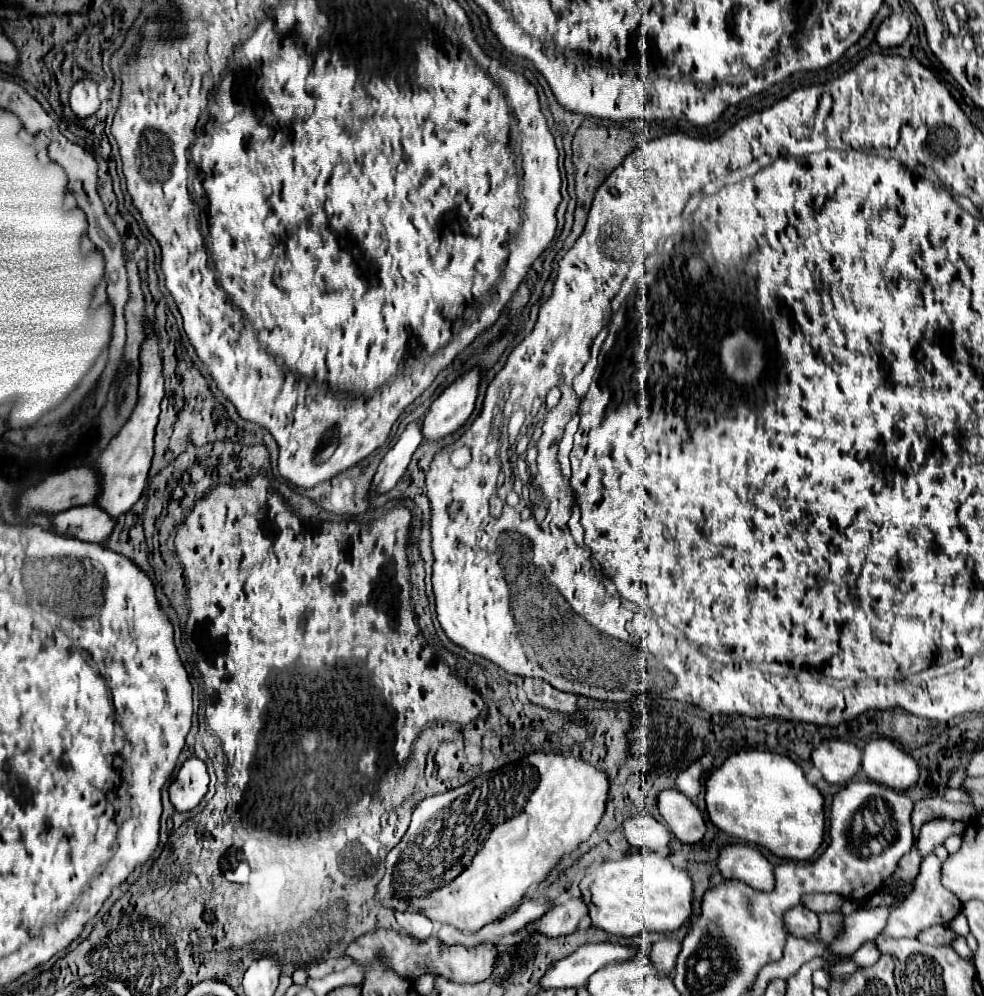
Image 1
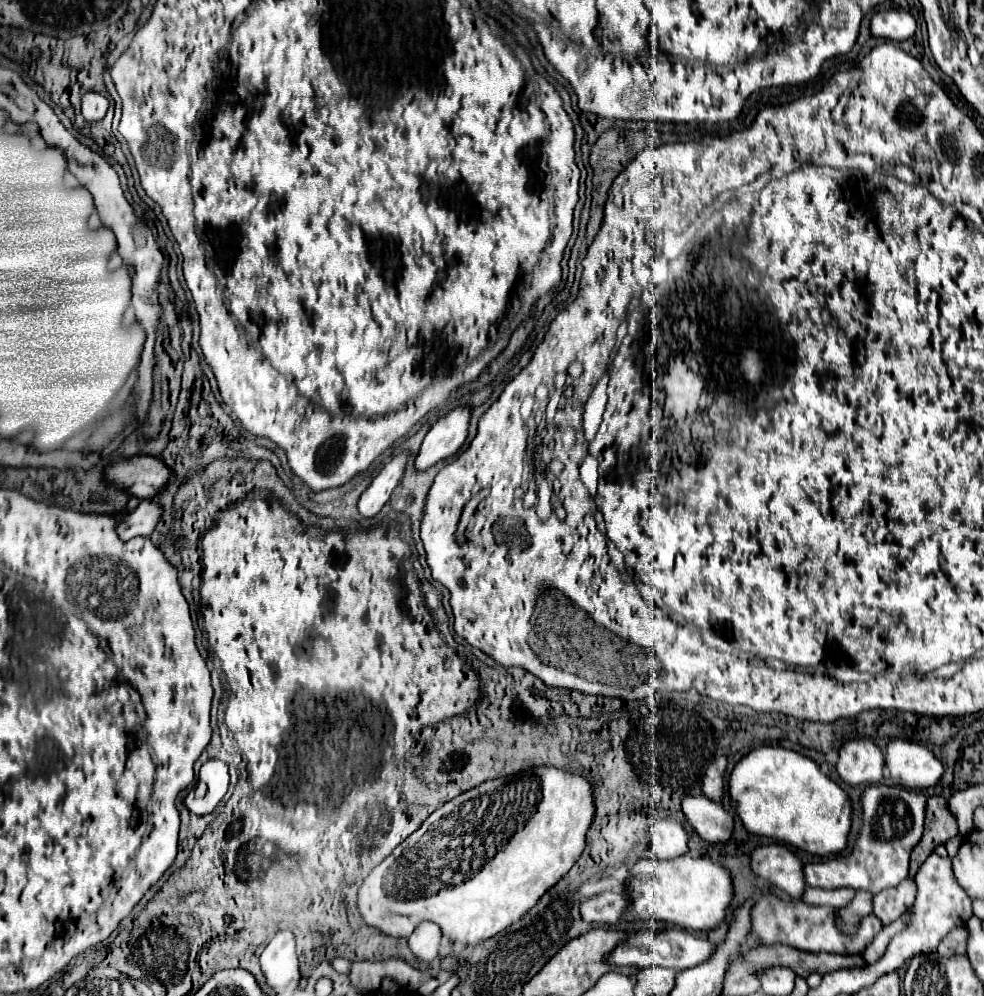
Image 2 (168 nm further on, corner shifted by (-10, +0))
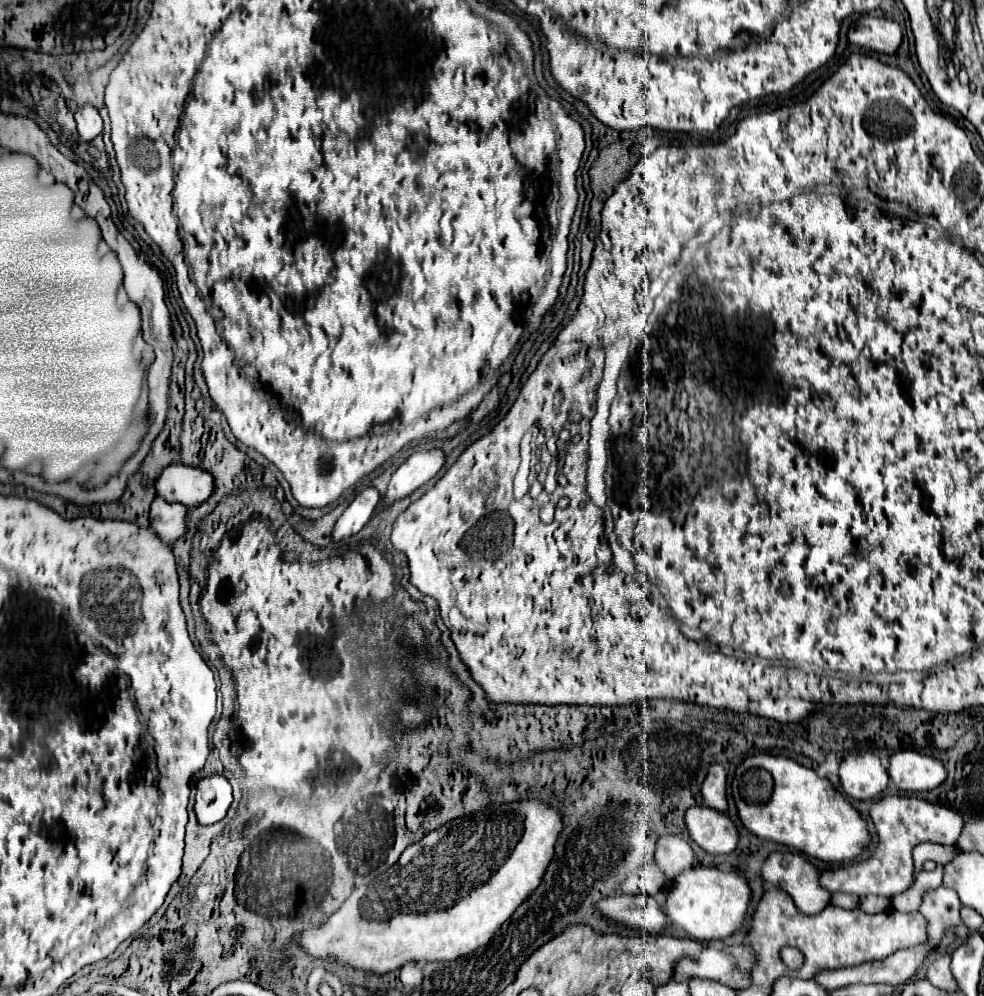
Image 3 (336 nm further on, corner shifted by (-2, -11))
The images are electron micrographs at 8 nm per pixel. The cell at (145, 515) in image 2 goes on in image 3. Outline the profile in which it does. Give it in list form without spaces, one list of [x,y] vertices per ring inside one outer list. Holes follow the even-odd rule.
[[[154,498],[150,506],[150,528],[164,544],[172,544],[186,530],[186,508],[182,504],[168,504]]]

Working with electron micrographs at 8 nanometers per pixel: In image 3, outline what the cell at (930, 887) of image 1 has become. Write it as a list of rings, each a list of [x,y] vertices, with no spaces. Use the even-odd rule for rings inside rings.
[[[934,888],[924,892],[920,914],[928,922],[928,938],[926,942],[940,942],[948,930],[956,930],[956,942],[964,940],[968,936],[968,930],[964,928],[964,922],[960,918],[962,902],[958,894],[950,888]]]

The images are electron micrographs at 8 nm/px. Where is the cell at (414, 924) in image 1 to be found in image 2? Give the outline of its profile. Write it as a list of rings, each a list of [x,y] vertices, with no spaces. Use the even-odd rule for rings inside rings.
[[[422,923],[422,927],[412,933],[412,939],[408,939],[408,945],[418,961],[432,963],[438,957],[440,939],[440,927],[436,927],[434,923]]]

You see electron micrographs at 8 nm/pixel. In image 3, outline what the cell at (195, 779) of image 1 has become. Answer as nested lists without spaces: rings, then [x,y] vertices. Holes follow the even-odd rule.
[[[222,774],[202,776],[196,780],[194,812],[204,826],[222,820],[232,804],[232,786]]]

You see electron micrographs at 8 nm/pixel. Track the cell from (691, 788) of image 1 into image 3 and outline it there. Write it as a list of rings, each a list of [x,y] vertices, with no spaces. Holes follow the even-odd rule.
[[[712,764],[702,782],[702,800],[708,808],[726,812],[726,770],[722,764]]]

